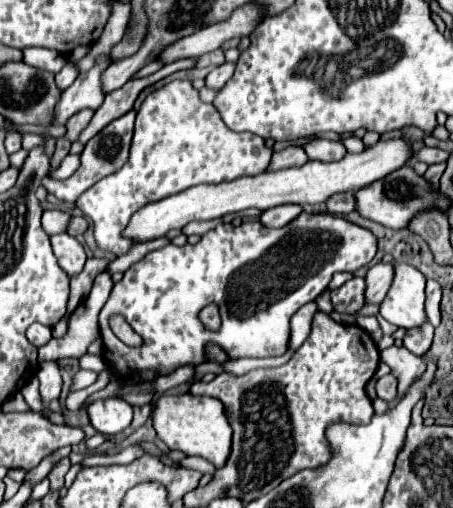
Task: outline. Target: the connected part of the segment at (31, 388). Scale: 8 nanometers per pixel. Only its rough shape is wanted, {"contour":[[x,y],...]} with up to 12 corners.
{"contour":[[32,378],[22,390],[30,410],[42,413],[38,380]]}

